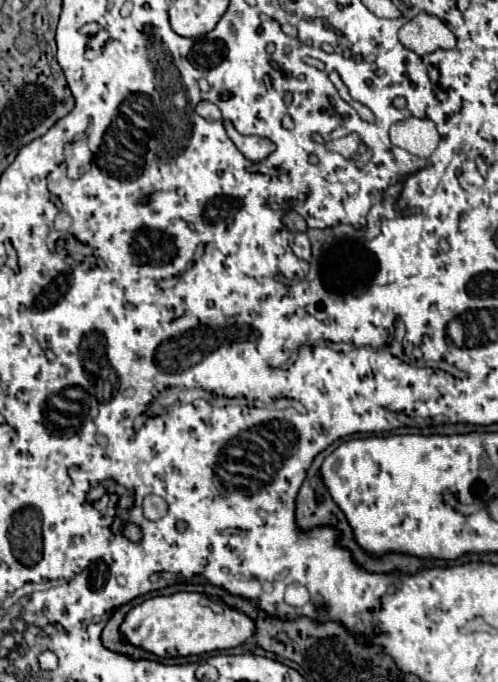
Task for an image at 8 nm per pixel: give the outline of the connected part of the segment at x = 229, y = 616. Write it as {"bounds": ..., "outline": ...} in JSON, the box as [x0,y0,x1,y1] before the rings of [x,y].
{"bounds":[121,591,255,657],"outline":[[[189,591],[151,597],[127,613],[121,633],[129,643],[155,653],[157,657],[187,657],[223,651],[237,647],[255,635],[255,621],[249,615],[235,609],[215,613],[203,605],[203,599],[205,595]]]}

